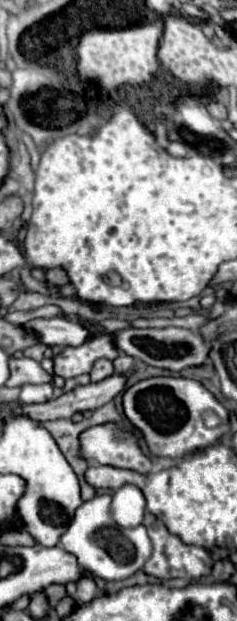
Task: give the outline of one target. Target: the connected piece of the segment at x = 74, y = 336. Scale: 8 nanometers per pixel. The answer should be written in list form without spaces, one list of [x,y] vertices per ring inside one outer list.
[[[50,318],[50,320],[32,320],[24,324],[28,330],[40,334],[40,342],[46,346],[76,346],[88,338],[88,330],[80,322],[72,322],[66,318]]]

